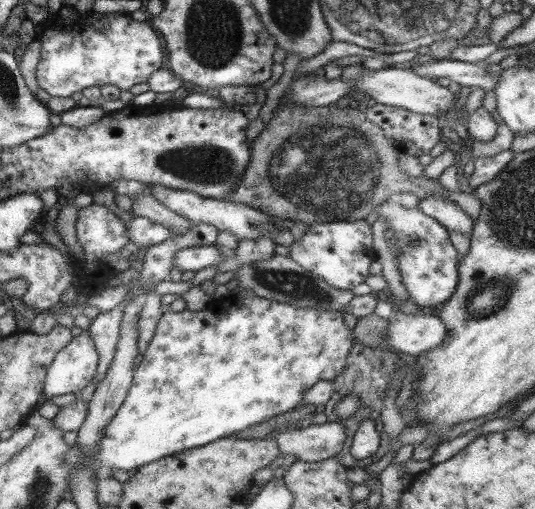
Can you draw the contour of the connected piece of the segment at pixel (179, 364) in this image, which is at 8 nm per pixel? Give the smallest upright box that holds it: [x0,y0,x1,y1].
[85,292,354,478]

